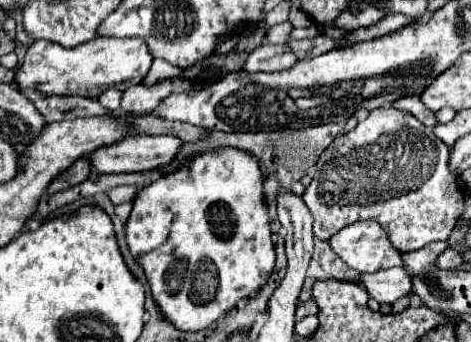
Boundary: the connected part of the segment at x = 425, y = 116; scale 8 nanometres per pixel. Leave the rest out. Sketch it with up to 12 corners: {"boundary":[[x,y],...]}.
{"boundary":[[405,96],[393,102],[397,110],[415,114],[427,126],[437,126],[435,114],[419,100]]}

